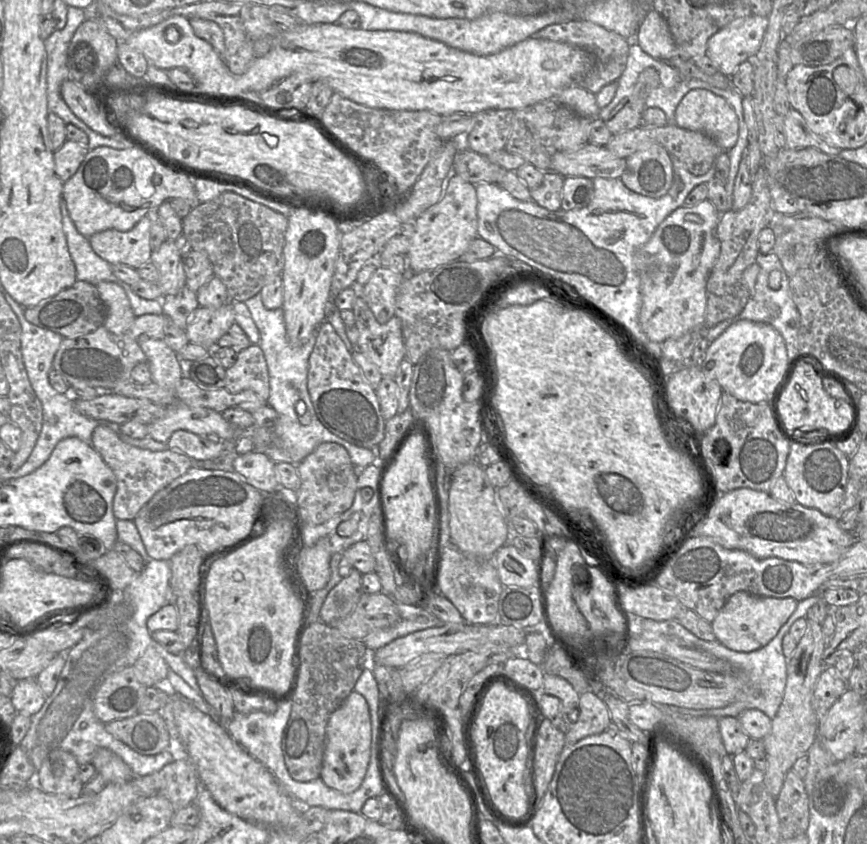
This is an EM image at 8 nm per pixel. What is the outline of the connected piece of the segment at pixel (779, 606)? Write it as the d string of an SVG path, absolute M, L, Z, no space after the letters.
M748 592L730 596L711 622L715 641L736 652L753 652L766 646L794 613L798 601L794 598L759 597Z

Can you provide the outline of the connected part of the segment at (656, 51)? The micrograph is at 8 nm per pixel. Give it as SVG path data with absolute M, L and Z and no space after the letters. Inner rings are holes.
M650 10L642 20L635 36L635 43L643 52L658 60L679 59L679 49L665 18Z

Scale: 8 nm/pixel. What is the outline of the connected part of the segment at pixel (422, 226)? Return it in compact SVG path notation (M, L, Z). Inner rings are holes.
M451 173L442 198L414 222L414 233L405 254L408 273L421 273L456 261L477 237L477 224L476 186Z

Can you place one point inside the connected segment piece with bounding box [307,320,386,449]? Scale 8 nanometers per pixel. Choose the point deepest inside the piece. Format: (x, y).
(343, 402)

